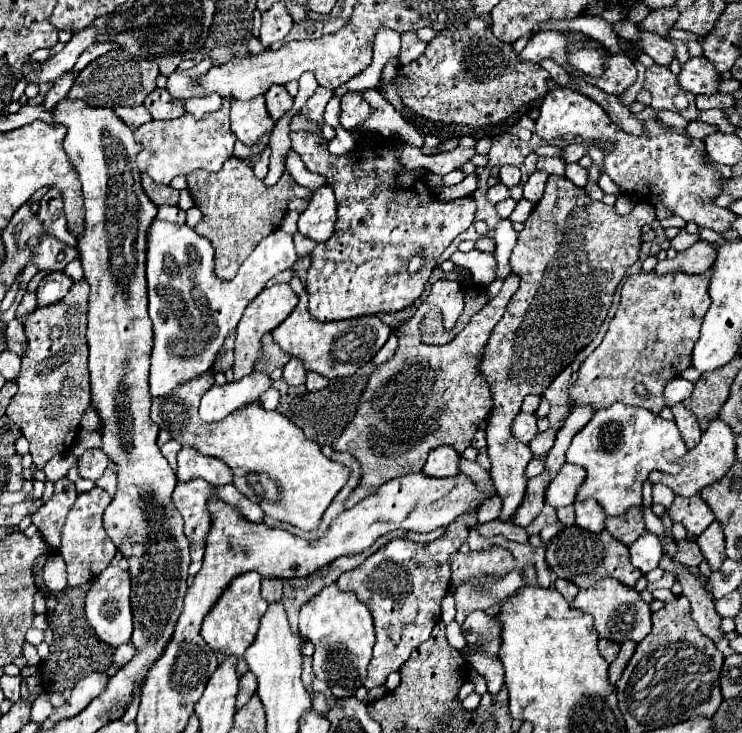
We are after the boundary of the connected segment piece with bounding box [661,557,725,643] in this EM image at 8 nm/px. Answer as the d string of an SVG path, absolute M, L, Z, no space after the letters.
M669 557L661 559L661 569L663 571L671 571L677 575L677 579L683 585L683 595L689 599L691 603L691 619L697 623L699 631L703 635L707 635L709 639L713 639L715 643L725 637L725 633L721 631L721 617L717 615L717 611L713 609L713 599L705 593L705 589L701 587L701 581L697 581L697 577L693 577L685 565L673 563Z

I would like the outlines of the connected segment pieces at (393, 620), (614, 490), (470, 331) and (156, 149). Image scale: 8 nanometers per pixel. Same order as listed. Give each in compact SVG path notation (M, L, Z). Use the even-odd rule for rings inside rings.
M477 507L467 509L453 523L449 523L445 527L445 535L435 541L415 543L409 539L393 539L377 553L367 557L357 569L345 571L337 579L337 587L341 591L355 593L357 599L369 607L375 621L377 643L367 668L367 679L363 683L368 690L383 685L389 673L399 671L411 653L423 641L427 641L435 623L441 619L441 599L447 595L451 577L449 555L459 551L459 547L465 543L469 533L467 517L471 517L475 511Z
M615 403L599 409L593 419L573 437L567 449L567 461L581 465L587 477L577 493L577 501L595 499L605 515L621 515L629 507L641 505L641 485L651 471L679 473L679 461L687 453L687 445L679 435L675 421L661 419L643 407Z
M511 273L495 299L491 299L461 331L461 337L455 337L443 347L425 345L421 353L421 323L431 309L439 309L443 325L449 329L457 323L463 311L463 289L457 281L439 279L433 283L431 293L419 305L413 319L405 321L397 331L399 347L393 359L379 365L361 397L355 419L345 427L345 431L333 443L333 451L351 453L361 465L361 479L347 507L357 505L379 485L409 473L421 471L431 449L439 445L449 445L457 453L463 453L469 447L479 425L485 423L493 409L493 395L487 379L481 373L481 357L485 345L491 337L493 327L501 319L509 299L519 287L519 277ZM421 369L427 369L433 375L419 375Z
M223 99L221 111L199 121L189 113L173 121L149 121L135 131L135 141L143 147L137 155L137 169L149 173L155 183L169 183L175 175L187 175L195 169L217 171L233 155L235 139L229 129L229 99Z

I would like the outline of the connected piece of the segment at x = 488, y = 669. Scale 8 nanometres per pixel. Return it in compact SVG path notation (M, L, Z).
M465 653L471 667L475 667L485 679L487 679L487 685L489 685L489 693L491 695L497 695L501 685L503 685L503 665L499 659L491 659L491 657L485 657L485 653Z

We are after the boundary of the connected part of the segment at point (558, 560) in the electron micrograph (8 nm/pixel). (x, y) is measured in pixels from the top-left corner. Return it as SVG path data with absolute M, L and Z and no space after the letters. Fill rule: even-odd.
M577 525L565 527L557 537L553 537L547 543L547 563L555 571L557 577L563 577L563 579L575 583L581 589L593 587L601 579L607 579L607 577L613 577L627 587L635 587L637 579L643 575L637 567L631 565L627 545L621 545L621 541L613 539L607 531L593 533L593 531L581 529Z

